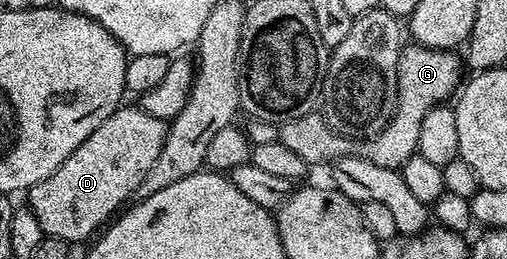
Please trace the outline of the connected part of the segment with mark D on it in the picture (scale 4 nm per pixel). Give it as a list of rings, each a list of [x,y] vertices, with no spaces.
[[[126,105],[115,109],[113,115],[109,115],[109,119],[105,119],[105,123],[101,123],[101,127],[97,127],[97,131],[93,131],[93,135],[89,135],[89,139],[85,139],[85,143],[81,143],[81,147],[77,147],[77,151],[73,151],[73,155],[69,155],[61,167],[57,167],[57,171],[53,171],[53,175],[26,190],[26,204],[33,215],[37,215],[37,223],[41,223],[46,236],[65,239],[69,243],[90,242],[112,220],[113,215],[118,214],[135,197],[137,187],[141,187],[141,181],[145,175],[149,175],[153,163],[157,163],[167,138],[168,122],[157,115],[149,115],[142,107],[135,106],[134,109]]]

